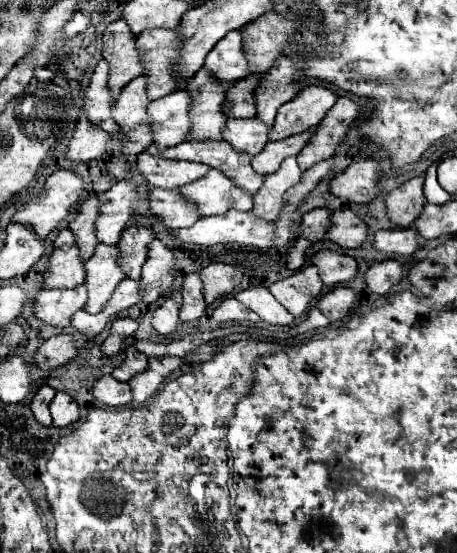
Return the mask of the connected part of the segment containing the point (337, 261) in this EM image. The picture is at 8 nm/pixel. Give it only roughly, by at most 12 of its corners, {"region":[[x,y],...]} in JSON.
{"region":[[336,250],[312,256],[326,286],[346,284],[358,274],[352,256]]}

